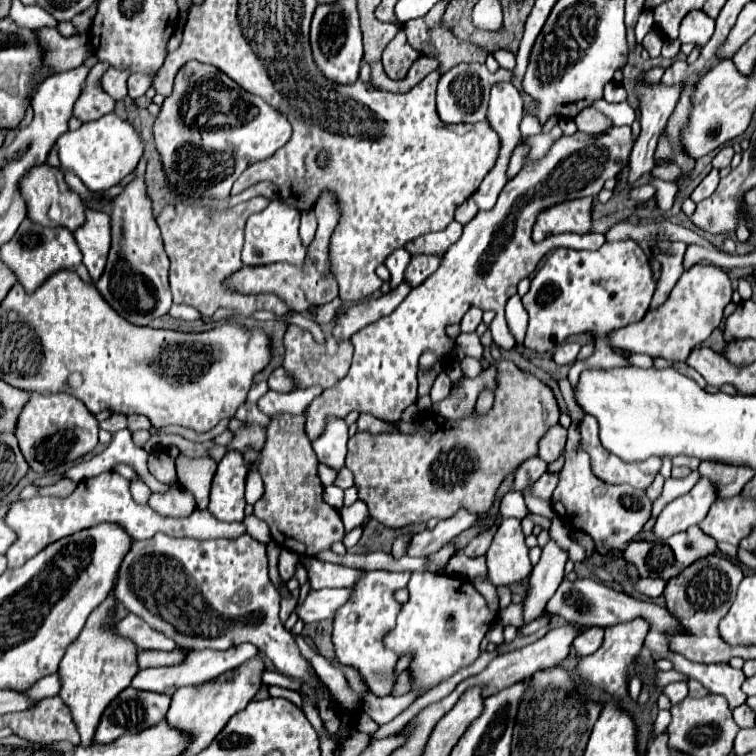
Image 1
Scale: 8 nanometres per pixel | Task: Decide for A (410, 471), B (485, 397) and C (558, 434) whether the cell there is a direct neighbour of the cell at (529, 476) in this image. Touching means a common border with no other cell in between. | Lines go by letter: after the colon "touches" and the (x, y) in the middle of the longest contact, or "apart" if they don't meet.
A: touches (524, 461)
B: apart
C: touches (542, 459)

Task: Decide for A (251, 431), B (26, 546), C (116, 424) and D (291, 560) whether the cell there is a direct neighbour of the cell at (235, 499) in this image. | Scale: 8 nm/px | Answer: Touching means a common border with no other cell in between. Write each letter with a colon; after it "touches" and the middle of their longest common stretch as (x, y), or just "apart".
A: touches (235, 450)
B: touches (220, 519)
C: apart
D: apart

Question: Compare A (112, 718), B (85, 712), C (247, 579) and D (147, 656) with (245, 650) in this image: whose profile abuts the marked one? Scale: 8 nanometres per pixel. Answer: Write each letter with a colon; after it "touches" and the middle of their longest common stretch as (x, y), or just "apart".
A: touches (150, 691)
B: touches (132, 677)
C: touches (228, 648)
D: touches (166, 665)

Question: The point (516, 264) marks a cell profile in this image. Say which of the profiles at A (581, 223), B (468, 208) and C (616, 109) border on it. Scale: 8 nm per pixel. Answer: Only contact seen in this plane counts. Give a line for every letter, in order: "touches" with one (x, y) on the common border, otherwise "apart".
A: touches (558, 233)
B: touches (471, 219)
C: touches (621, 125)

